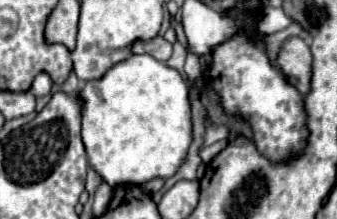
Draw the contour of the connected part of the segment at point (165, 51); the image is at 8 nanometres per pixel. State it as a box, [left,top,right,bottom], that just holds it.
[133,37,171,61]

